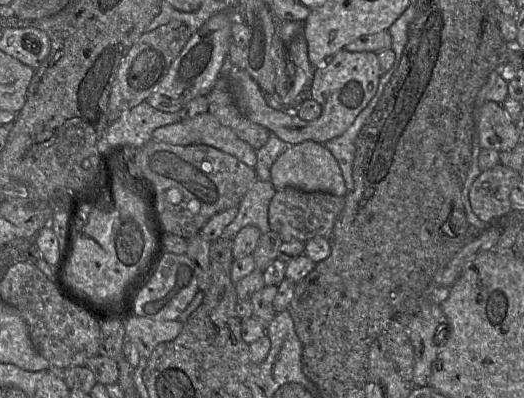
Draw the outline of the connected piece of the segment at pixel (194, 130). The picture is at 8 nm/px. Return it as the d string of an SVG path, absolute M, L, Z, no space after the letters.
M208 112L159 127L153 132L153 139L181 146L195 144L213 146L252 168L257 162L256 150Z

